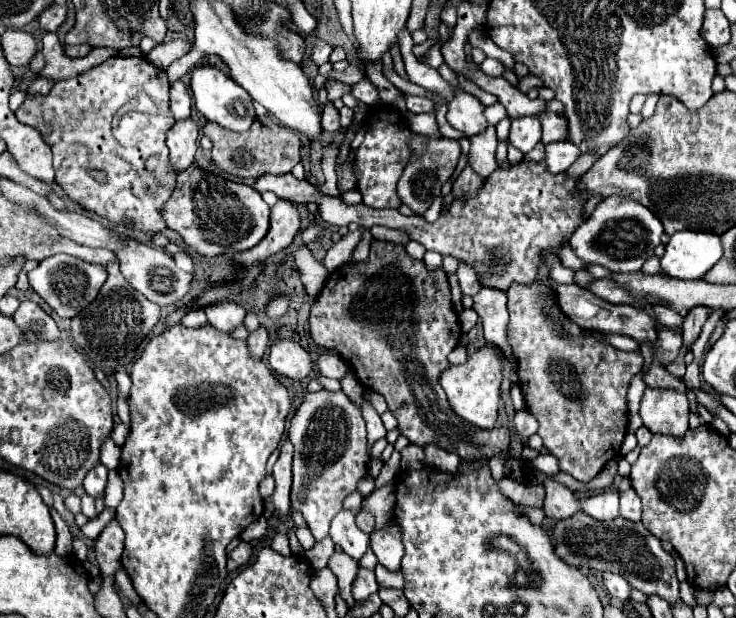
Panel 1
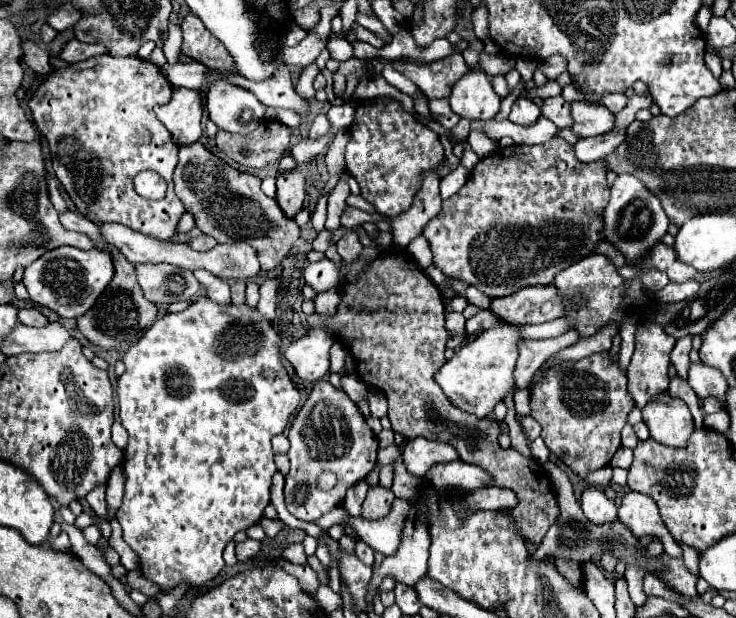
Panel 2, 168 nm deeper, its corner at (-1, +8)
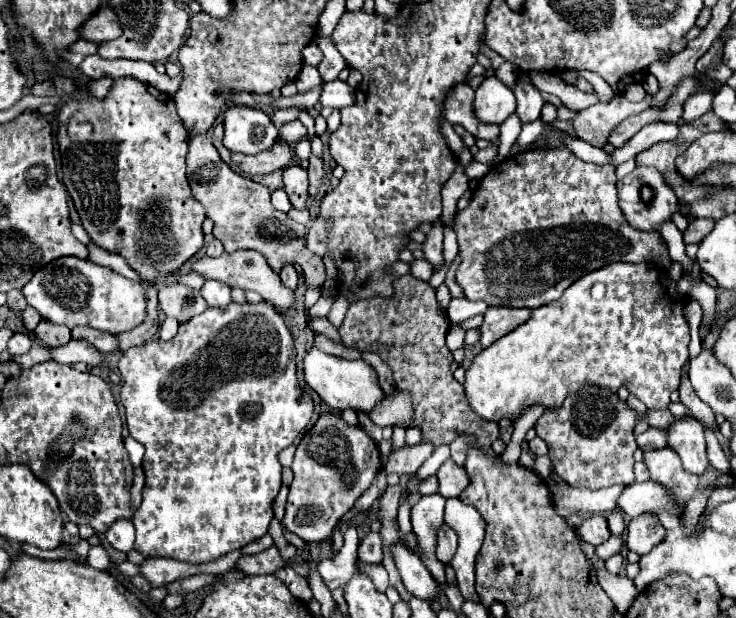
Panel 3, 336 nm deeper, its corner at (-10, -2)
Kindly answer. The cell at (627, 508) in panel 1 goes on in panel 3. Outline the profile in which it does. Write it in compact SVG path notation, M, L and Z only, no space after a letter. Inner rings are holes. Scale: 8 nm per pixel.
M644 514L636 520L630 520L626 530L626 546L630 552L644 556L656 544L660 544L660 540L664 540L664 528L660 528L654 514Z

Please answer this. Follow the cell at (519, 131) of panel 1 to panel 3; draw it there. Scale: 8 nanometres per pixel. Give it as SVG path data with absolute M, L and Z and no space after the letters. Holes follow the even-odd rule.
M518 74L516 82L514 82L514 94L516 94L516 100L518 100L516 114L520 116L520 120L524 124L532 122L532 120L538 120L540 110L544 106L544 98L542 98L540 90L534 88L534 84L528 82L522 74Z

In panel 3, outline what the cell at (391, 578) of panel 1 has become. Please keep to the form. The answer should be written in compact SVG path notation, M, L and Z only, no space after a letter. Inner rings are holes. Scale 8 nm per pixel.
M440 494L422 496L418 504L412 506L412 530L418 538L418 556L424 560L439 585L446 584L446 565L436 558L436 534L444 524L444 504L446 498Z

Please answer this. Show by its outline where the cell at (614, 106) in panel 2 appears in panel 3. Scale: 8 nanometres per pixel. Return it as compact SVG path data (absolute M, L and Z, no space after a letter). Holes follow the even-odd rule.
M588 72L586 80L598 90L598 96L602 98L602 102L608 102L608 98L612 96L612 88L610 88L610 84L608 84L604 78L600 78L598 74L594 74L594 72Z

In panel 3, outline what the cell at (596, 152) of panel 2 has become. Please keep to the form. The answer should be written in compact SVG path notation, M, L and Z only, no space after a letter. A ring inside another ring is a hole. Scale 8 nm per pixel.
M654 122L654 124L648 124L644 126L628 144L624 144L624 148L616 148L612 152L612 160L614 164L622 164L626 162L628 158L640 154L642 150L658 144L658 142L670 142L670 140L676 140L678 138L678 130L680 126L678 124L668 124L668 122Z

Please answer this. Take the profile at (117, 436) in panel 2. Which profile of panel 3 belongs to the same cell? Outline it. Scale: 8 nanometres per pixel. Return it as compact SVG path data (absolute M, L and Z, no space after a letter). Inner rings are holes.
M130 436L124 440L124 446L126 446L128 454L130 454L132 464L138 468L138 466L140 466L140 462L142 462L142 456L144 456L144 446L142 446L140 442L136 442L134 438L130 438Z

